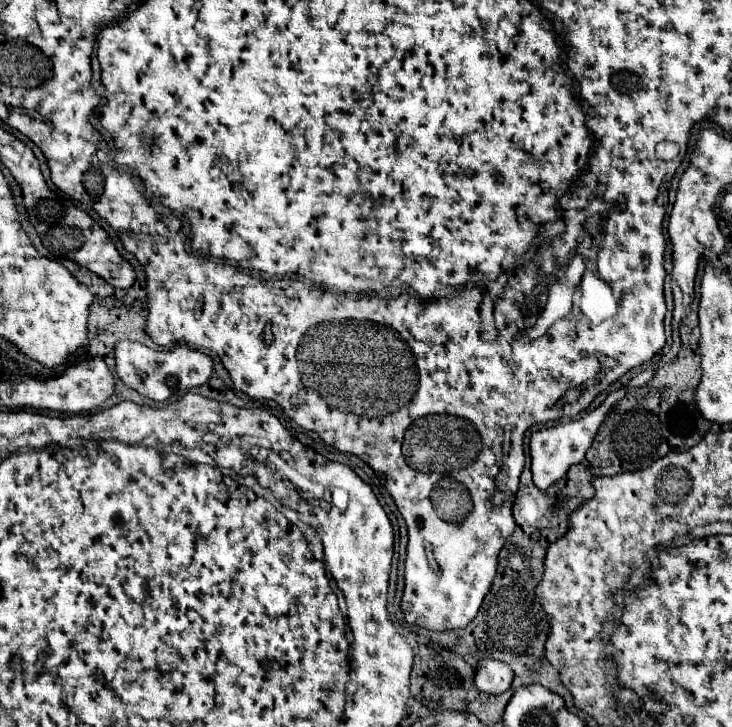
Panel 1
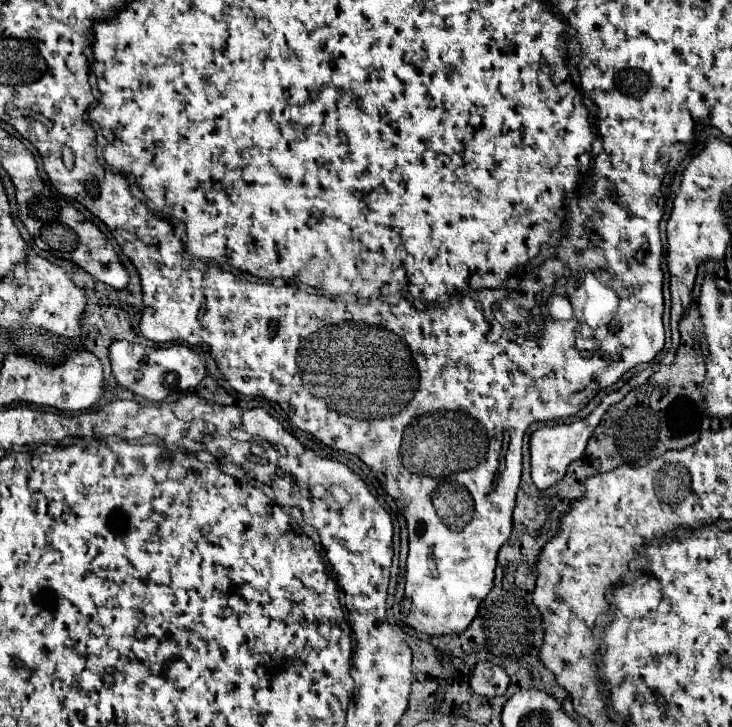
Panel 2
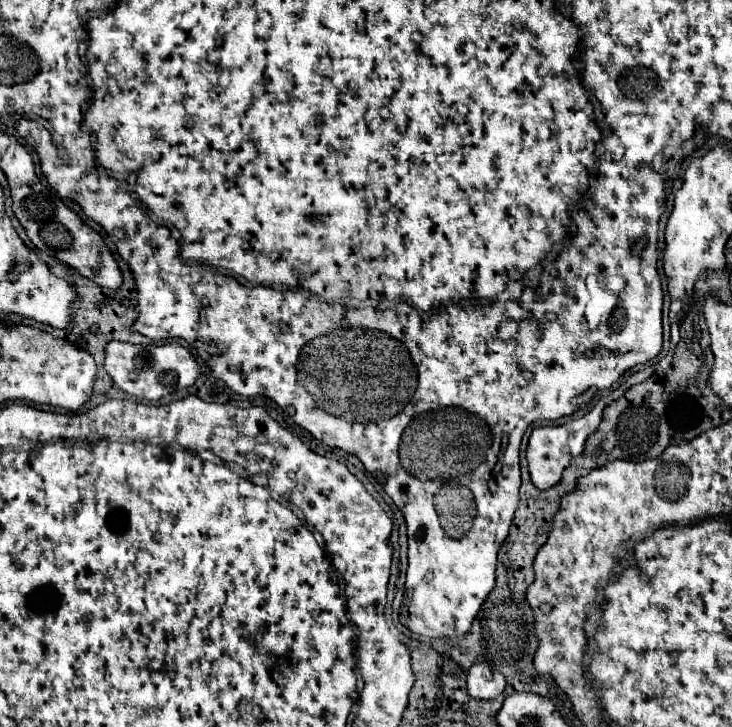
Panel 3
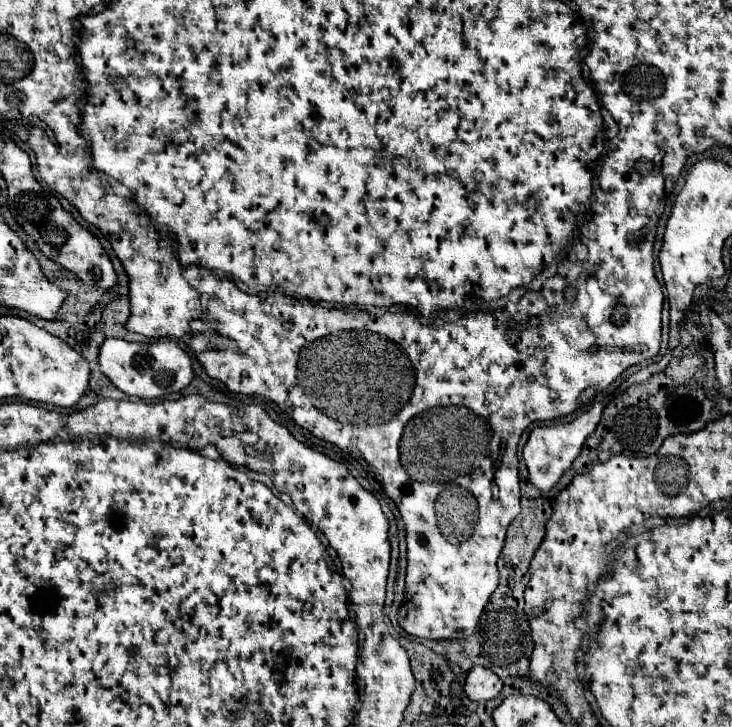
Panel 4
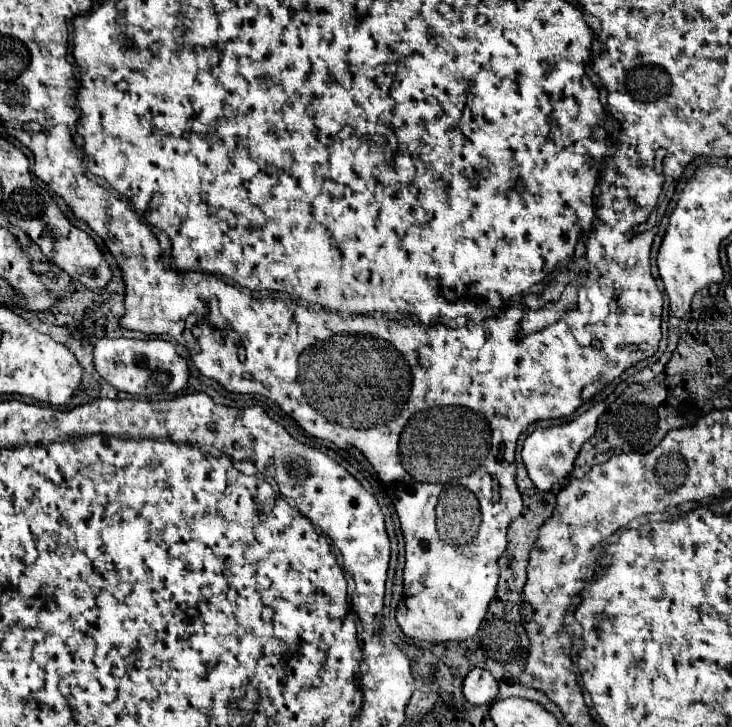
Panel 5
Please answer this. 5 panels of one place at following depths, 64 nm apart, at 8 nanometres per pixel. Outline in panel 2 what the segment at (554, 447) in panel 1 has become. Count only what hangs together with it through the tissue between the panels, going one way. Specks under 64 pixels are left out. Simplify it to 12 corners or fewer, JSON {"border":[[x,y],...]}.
{"border":[[608,394],[586,418],[544,426],[530,436],[532,480],[540,490],[580,460]]}

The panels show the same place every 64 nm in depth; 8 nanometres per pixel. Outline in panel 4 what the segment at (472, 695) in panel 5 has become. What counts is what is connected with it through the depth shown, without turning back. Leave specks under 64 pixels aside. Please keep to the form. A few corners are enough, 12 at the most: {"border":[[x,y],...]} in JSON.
{"border":[[484,666],[466,678],[466,696],[486,702],[502,692],[502,680]]}

